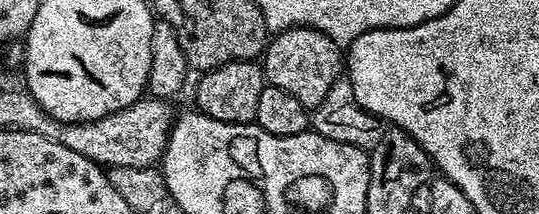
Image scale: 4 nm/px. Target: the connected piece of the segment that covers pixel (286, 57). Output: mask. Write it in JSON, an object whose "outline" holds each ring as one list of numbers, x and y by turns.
{"outline":[[290,27,288,31,280,30,275,39,268,42,262,56,264,80,277,89,285,89,301,101,309,109,314,109,325,101,329,89,344,74,345,51,338,43,334,43,323,31,312,27]]}

